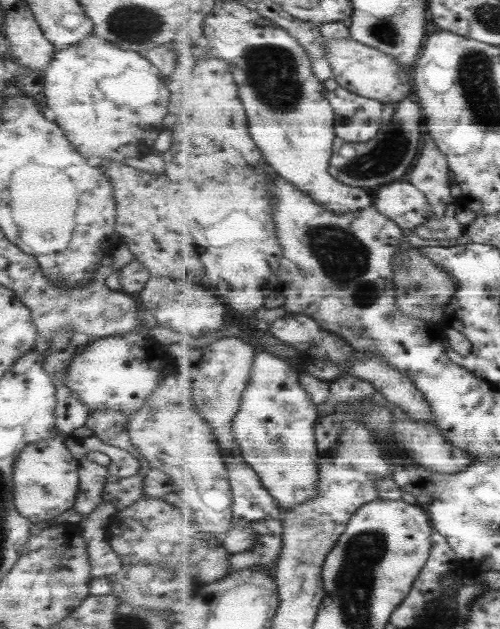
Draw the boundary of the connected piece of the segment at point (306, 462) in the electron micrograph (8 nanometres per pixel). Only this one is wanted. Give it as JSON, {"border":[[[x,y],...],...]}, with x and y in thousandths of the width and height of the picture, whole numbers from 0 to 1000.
{"border":[[[530,555],[512,563],[504,599],[464,676],[488,738],[518,754],[566,816],[622,797],[636,787],[640,766],[642,723],[632,696],[640,660],[622,628],[596,606],[602,585],[570,579],[562,568]]]}

